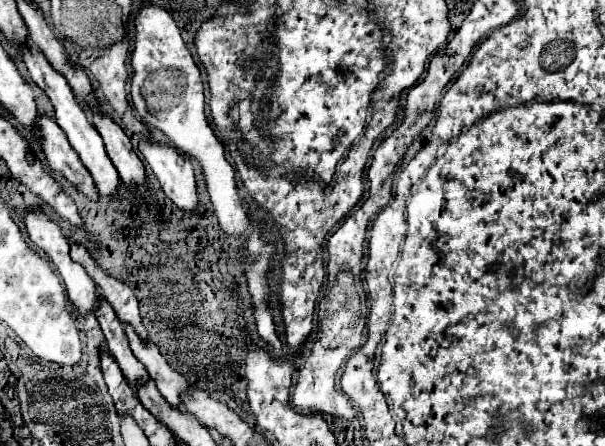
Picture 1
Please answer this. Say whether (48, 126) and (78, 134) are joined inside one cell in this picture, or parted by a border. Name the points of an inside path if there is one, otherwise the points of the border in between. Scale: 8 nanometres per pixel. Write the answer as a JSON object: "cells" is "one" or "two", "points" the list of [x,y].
{"cells":"two","points":[[54,118],[61,127],[61,130],[65,132],[70,145],[78,154],[79,160],[81,160],[89,174],[91,174],[96,186]]}

